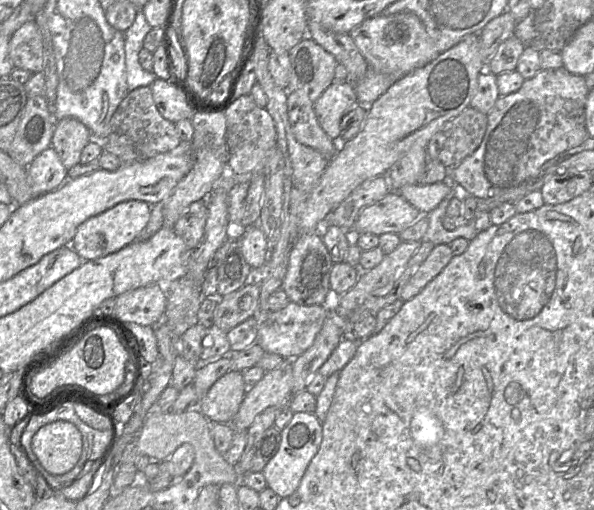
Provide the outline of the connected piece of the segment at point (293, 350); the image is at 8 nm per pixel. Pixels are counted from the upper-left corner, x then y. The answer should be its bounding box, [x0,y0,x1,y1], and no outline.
[253,301,329,360]

